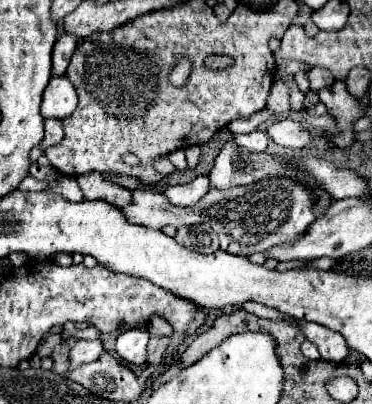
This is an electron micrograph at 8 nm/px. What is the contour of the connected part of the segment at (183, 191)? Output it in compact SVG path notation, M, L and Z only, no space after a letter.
M198 176L198 178L192 180L190 184L166 188L166 190L164 190L164 196L168 198L170 204L180 206L180 208L188 208L188 206L194 206L208 190L210 190L208 176Z

